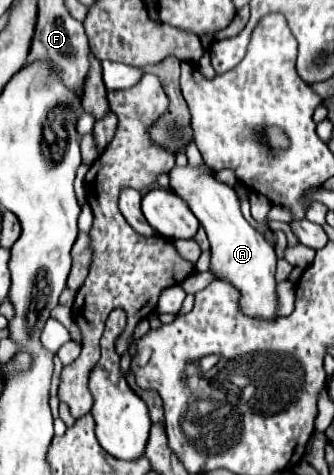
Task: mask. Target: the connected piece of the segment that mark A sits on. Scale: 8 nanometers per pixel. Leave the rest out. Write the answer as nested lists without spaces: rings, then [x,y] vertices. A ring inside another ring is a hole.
[[[207,166],[203,168],[173,168],[169,172],[171,178],[171,190],[179,194],[199,220],[199,224],[205,228],[207,238],[211,242],[211,264],[209,272],[215,276],[215,280],[223,280],[231,286],[237,286],[239,290],[239,310],[249,314],[251,318],[263,318],[263,320],[275,320],[277,318],[277,292],[275,292],[275,250],[265,240],[263,234],[259,234],[241,214],[237,194],[231,186],[221,184],[215,180],[211,170]]]

